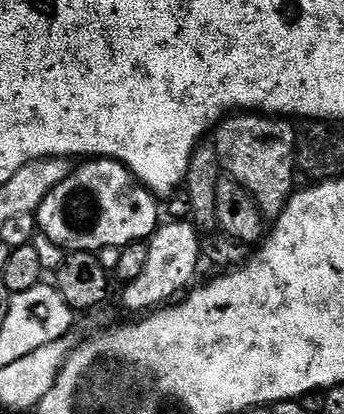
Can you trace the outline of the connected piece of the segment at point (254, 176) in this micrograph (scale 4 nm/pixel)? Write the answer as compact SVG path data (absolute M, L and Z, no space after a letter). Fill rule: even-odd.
M231 113L213 132L212 142L218 151L223 172L254 198L263 216L278 216L296 190L295 130L295 124L282 117L261 113Z

